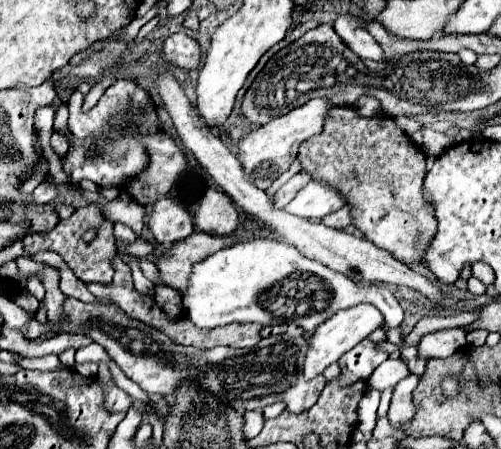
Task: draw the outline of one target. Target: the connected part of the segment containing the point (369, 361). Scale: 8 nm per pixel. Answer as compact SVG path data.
M370 339L360 341L352 351L348 351L344 355L344 359L338 361L338 365L340 365L338 383L342 383L346 387L346 385L352 385L354 381L366 381L374 373L374 369L388 357L390 355L386 351L382 351Z

